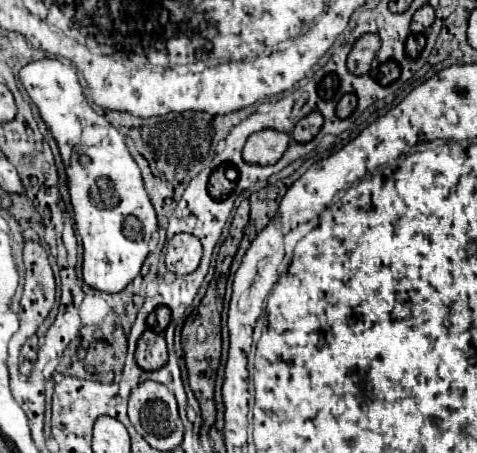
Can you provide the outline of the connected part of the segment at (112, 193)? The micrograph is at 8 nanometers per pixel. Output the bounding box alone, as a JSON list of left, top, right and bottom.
[19,59,159,293]

